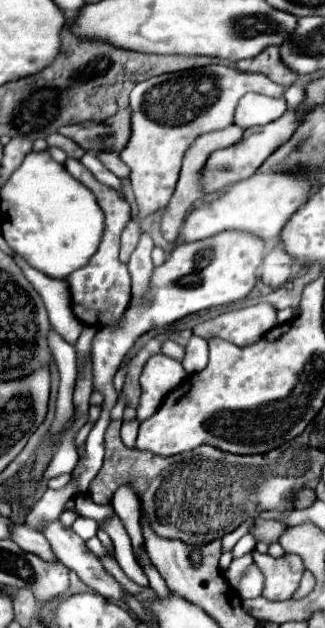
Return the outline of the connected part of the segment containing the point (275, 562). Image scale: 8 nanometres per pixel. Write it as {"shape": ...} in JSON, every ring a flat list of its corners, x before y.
{"shape":[[254,551,254,561,264,575,264,591,262,597,274,601,276,597,292,598,300,585,300,577,304,571,302,559,296,555,284,555,274,559,270,555,262,555]]}

